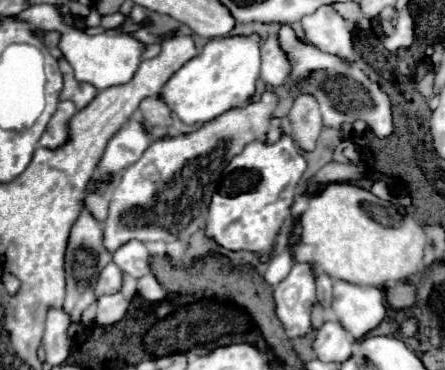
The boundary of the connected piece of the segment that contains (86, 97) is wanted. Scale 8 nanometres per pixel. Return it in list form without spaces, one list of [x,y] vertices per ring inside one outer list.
[[[61,60],[59,66],[63,74],[63,90],[59,100],[71,100],[79,110],[83,110],[97,96],[97,88],[85,82],[77,82],[73,76],[73,68],[67,64],[67,60]]]

